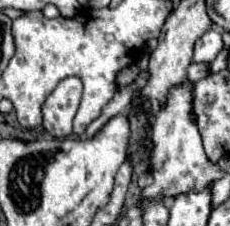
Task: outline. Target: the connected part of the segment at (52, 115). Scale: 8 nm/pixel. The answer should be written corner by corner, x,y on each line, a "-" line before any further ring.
64,78
42,104
42,128
58,138
70,136
80,96
82,82
78,78

